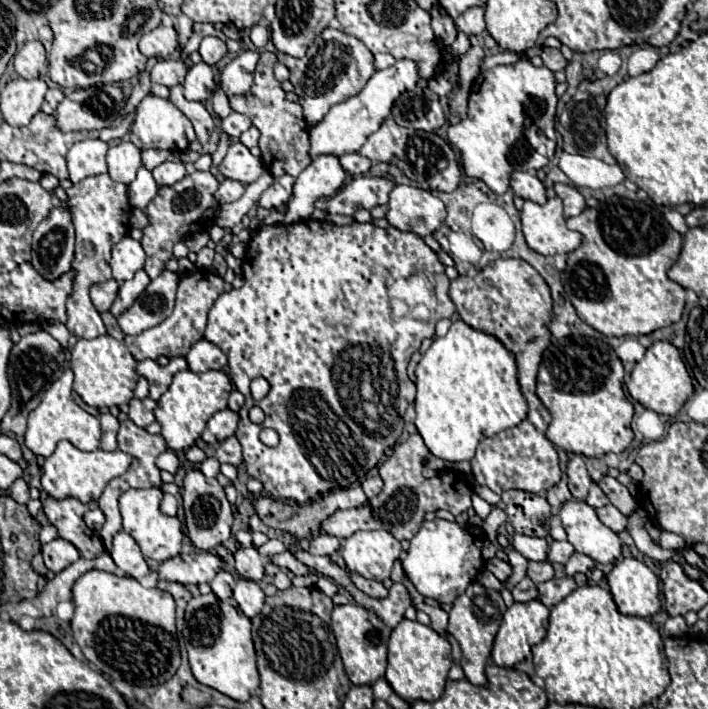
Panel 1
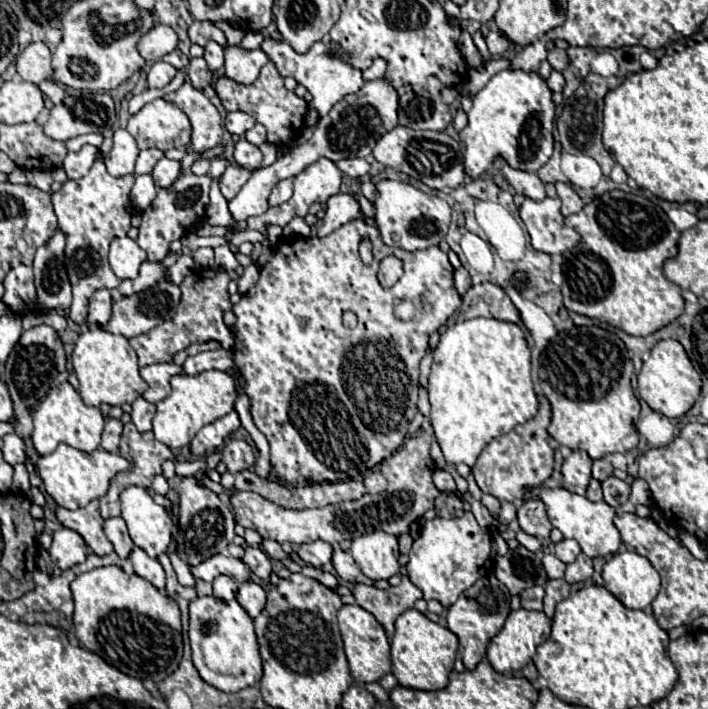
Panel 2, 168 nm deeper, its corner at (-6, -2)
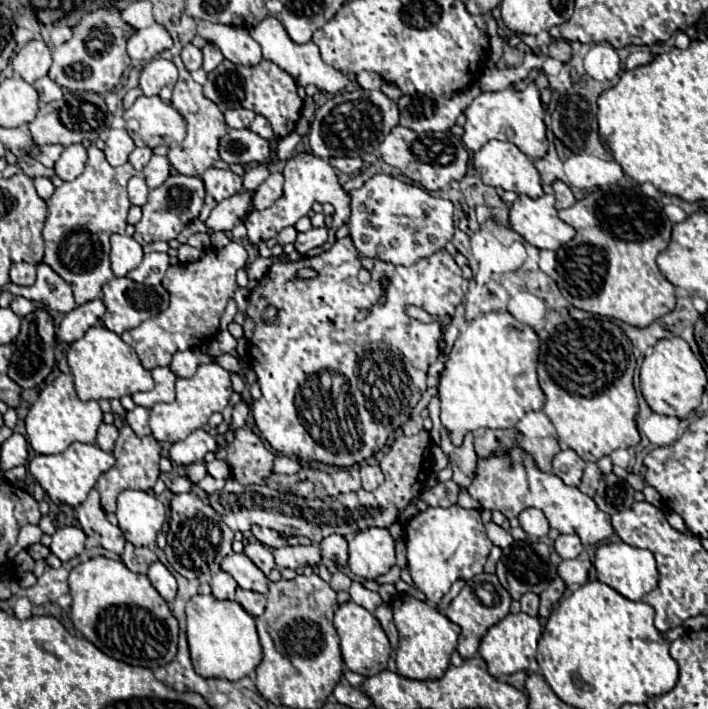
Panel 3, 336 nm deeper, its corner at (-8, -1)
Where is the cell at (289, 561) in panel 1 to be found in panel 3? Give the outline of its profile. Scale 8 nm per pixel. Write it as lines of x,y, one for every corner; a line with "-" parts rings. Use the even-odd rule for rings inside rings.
252,526
252,534
262,542
262,544
266,544
266,546
270,546
270,548
282,548
287,546
286,538
280,534
280,532
276,532
276,530
270,530
270,528
260,528
260,526

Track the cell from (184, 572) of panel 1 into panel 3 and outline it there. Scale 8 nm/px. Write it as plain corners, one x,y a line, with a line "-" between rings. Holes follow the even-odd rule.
230,554
222,560
220,568
224,572
232,574
240,588
254,590
254,592
260,592
260,594
268,592
268,582
270,580
264,576
264,572
260,572
260,568
256,568
256,564
252,564
252,560
248,556

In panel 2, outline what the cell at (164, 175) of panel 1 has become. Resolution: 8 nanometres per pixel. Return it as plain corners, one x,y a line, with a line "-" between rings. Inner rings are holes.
166,157
160,159
160,161
156,163
154,171
152,171
152,177
154,177
156,187
166,187
166,189
168,189
170,185
174,185
174,181
176,181
180,175
184,175
180,161
172,161
172,159
166,159

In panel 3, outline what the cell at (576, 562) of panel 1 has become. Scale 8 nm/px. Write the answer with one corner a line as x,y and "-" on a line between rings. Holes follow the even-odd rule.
580,554
574,560
562,560
558,564
558,574
566,582
568,588
578,588
588,582
588,570
590,570
590,560
586,554

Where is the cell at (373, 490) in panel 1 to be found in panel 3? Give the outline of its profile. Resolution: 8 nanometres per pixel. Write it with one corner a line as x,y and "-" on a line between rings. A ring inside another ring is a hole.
362,466
360,468
360,478
362,478
362,488
364,490
376,490
384,482
380,466

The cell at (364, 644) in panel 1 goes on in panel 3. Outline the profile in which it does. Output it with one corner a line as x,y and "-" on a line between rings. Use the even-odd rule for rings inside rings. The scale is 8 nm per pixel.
356,602
340,604
340,608
334,612
334,628
340,636
340,650
344,664
362,676
374,676
386,668
388,656
390,656
390,642
380,626
380,622
362,606

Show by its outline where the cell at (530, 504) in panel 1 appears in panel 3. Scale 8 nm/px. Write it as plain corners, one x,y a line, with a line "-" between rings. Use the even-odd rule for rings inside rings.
526,508
520,516
520,526
522,530
528,534
528,536
534,536
534,538
544,538
548,534
548,520
546,516
538,510
538,508

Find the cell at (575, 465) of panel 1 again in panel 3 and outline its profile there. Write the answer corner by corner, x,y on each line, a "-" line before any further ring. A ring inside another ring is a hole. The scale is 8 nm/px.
570,448
560,450
552,460
552,472
568,486
578,486
586,462

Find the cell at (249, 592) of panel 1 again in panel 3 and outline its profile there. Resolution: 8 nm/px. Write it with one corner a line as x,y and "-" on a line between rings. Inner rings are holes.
236,588
236,602
250,614
250,616
260,616
266,608
266,598
258,592
248,592
242,588

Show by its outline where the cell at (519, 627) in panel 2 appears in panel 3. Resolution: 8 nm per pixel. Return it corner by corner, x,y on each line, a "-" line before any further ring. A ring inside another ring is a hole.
520,612
520,614
508,614
502,622
494,624
486,632
486,636
480,642
478,654
484,658
484,662
488,666
488,672
494,678
508,676
508,674
520,672
520,670
528,670
530,658
532,658
532,654
536,654
537,652
540,634
542,634
542,626
540,626
538,618
532,618
532,616
524,614
524,612

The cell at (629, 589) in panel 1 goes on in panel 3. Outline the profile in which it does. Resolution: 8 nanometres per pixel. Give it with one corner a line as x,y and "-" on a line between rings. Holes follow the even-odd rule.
606,542
596,548
594,554
594,568
598,580
626,596
628,600
644,600
644,596
656,588
658,584
658,568
652,552
630,546
626,542

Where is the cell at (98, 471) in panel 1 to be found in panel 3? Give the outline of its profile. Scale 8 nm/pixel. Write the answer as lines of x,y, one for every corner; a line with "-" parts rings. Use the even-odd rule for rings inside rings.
72,442
64,452
54,454
54,456
44,456
44,454
36,454
28,468
30,474
38,480
38,484
46,490
48,498
56,504
70,504
70,506
78,506
86,500
90,488
96,484
98,476
104,474
108,468
112,468
116,464
114,456
110,452
100,450
94,444
82,444
82,442

